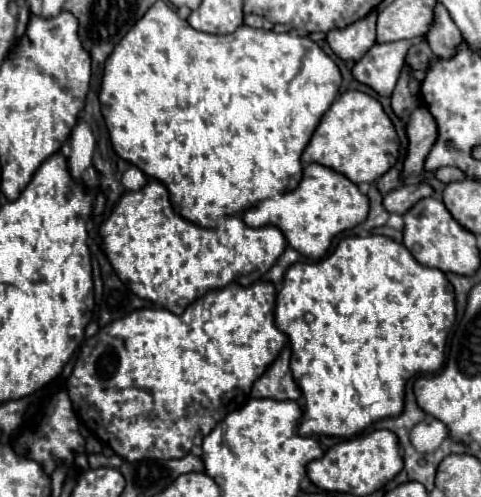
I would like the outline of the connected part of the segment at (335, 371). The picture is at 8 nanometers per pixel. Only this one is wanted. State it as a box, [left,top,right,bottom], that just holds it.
[276,236,456,438]

